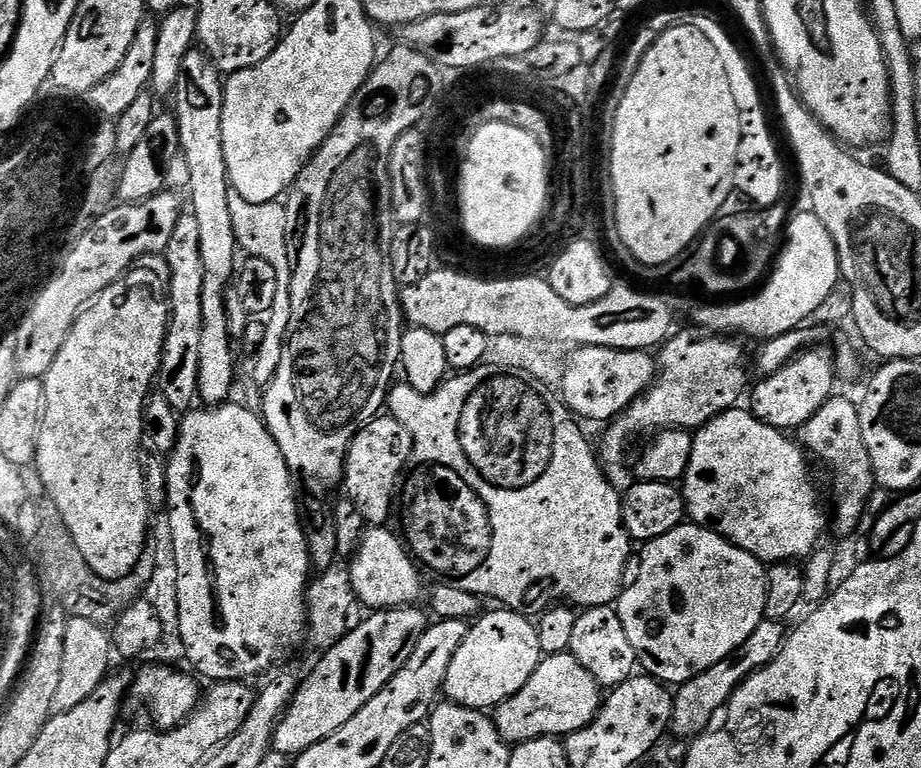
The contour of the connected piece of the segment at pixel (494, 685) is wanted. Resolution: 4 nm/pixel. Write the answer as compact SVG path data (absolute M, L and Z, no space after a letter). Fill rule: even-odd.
M485 611L469 627L462 646L458 646L450 662L450 670L446 670L442 692L451 703L495 710L501 702L518 694L530 682L530 674L538 670L542 653L536 624L528 621L531 619L522 612L496 611L500 612Z

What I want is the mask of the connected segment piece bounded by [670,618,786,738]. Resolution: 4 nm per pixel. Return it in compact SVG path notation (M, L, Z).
M765 618L756 627L754 634L742 642L738 650L734 650L722 662L710 666L702 674L698 674L693 680L688 680L685 684L679 685L675 689L672 701L672 722L671 731L680 738L695 738L709 731L712 719L716 716L716 711L723 709L731 700L736 688L748 676L752 676L760 668L765 668L783 646L786 639L785 625L779 620L769 620Z

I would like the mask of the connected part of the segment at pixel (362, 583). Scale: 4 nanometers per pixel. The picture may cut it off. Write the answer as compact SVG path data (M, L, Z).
M384 526L369 527L350 560L353 590L357 601L361 605L364 603L368 610L402 608L415 605L419 601L416 599L420 596L421 569L402 543L401 537L397 533L396 537L394 533L387 532L388 530Z

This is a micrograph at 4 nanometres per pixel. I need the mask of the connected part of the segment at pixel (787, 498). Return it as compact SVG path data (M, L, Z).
M737 406L715 416L693 435L690 462L682 481L687 519L725 536L765 565L803 561L816 551L824 524L826 528L826 512L820 509L820 500L808 473L809 457L793 437L792 440L788 437L791 435L766 426L751 411L742 409Z

